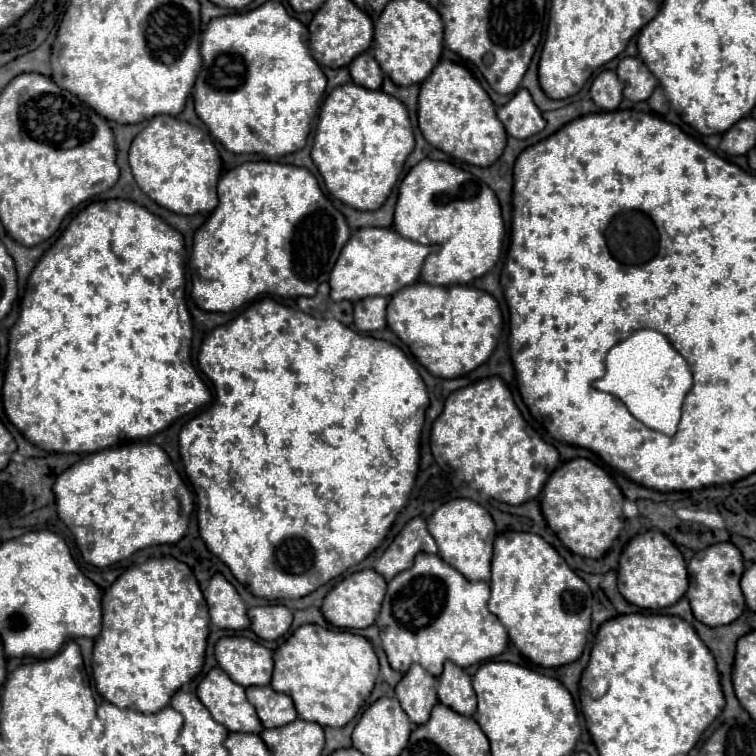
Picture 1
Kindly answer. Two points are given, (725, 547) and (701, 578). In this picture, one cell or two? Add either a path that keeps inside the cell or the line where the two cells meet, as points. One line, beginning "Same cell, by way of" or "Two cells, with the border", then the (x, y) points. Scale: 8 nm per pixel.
Same cell, by way of (711, 557)

